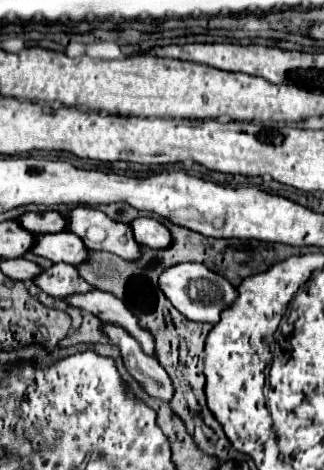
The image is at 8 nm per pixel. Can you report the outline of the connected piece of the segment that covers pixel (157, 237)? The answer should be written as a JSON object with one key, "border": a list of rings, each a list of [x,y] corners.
{"border":[[[154,218],[132,220],[132,230],[134,230],[136,242],[142,246],[164,248],[164,246],[172,244],[172,234],[168,234],[168,228]]]}

